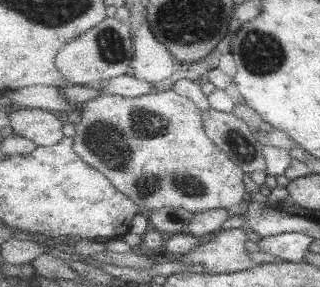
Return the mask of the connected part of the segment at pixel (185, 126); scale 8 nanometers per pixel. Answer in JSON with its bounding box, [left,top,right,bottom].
[74,90,245,214]

